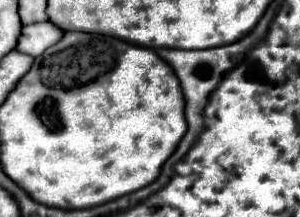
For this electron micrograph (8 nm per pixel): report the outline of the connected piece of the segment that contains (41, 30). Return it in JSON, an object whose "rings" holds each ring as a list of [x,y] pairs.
{"rings":[[[49,20],[35,22],[31,26],[23,26],[19,42],[17,42],[17,50],[21,50],[23,54],[29,54],[29,56],[39,56],[39,54],[43,54],[43,50],[47,50],[49,46],[59,42],[59,38],[63,38],[63,34],[65,32]]]}

